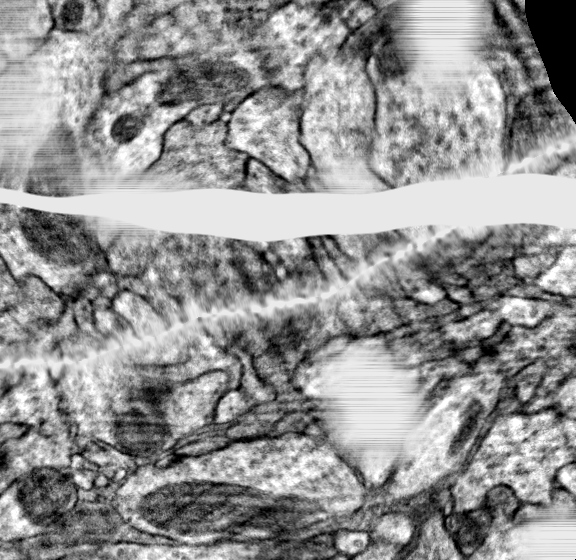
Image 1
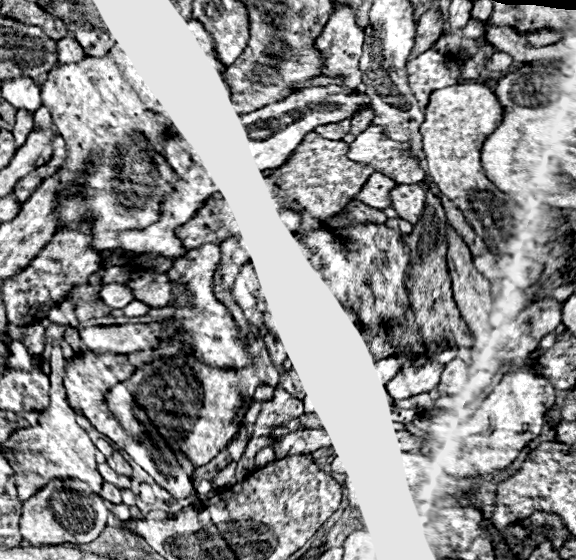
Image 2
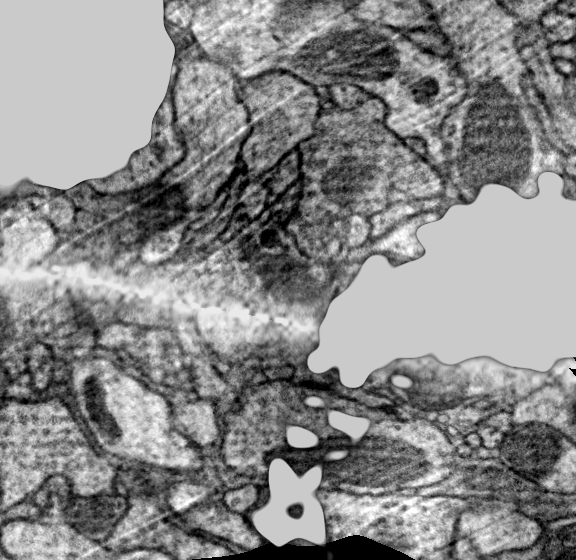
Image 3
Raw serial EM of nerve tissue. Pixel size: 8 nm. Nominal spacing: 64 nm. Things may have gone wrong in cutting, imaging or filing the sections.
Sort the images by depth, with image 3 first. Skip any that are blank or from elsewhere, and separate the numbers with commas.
3, 1, 2

